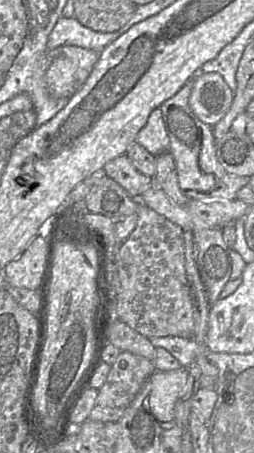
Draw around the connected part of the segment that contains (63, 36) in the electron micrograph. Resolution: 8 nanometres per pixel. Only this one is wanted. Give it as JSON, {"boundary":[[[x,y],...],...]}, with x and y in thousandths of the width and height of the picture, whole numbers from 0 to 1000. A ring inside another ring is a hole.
{"boundary":[[[236,38],[205,64],[185,93],[193,113],[240,102],[303,102],[394,117],[508,64],[488,55],[465,68],[398,73],[315,53],[295,40]]]}

